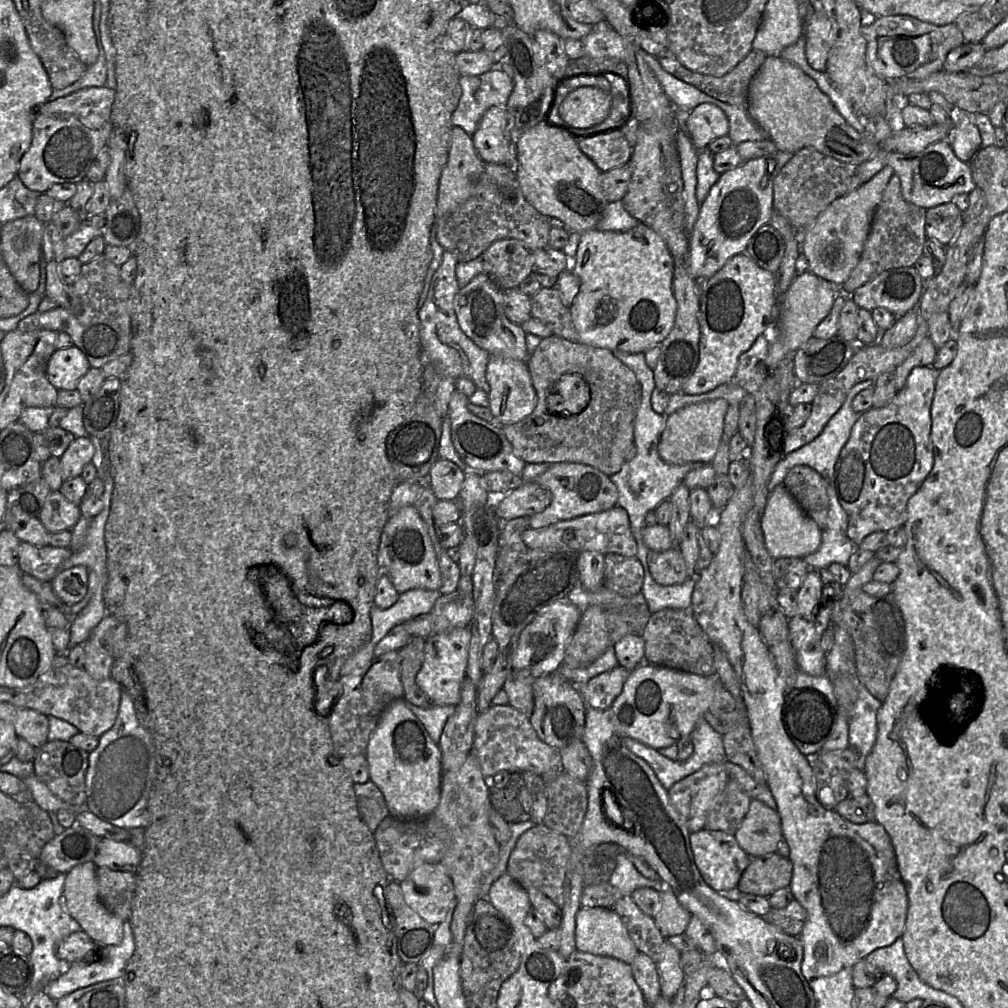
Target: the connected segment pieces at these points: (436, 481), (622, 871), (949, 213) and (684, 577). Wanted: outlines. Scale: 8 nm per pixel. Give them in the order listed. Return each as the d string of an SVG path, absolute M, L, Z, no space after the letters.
M439 458L430 470L429 485L438 500L456 501L465 476L466 471L458 465Z
M620 853L618 855L616 869L608 882L630 895L641 887L651 887L661 892L663 890L663 883L665 883L661 879L651 880L645 877L636 868L627 853Z
M952 201L926 210L926 236L943 246L955 239L963 224L963 213Z
M679 548L649 551L647 558L653 579L662 586L680 585L692 577Z

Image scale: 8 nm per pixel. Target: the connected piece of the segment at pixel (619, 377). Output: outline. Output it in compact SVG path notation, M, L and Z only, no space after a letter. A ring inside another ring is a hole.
M556 335L542 338L526 364L537 393L537 405L523 420L501 426L514 454L525 463L580 463L590 465L608 476L617 473L625 462L627 447L634 440L635 419L641 402L642 388L635 373L606 348L569 341ZM565 375L579 375L588 385L589 401L579 413L560 408L563 400L556 392L556 386Z

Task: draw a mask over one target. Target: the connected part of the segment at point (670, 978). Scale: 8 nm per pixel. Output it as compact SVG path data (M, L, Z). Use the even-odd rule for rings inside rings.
M667 939L663 943L657 963L661 996L673 999L683 985L685 974L681 968L681 952Z

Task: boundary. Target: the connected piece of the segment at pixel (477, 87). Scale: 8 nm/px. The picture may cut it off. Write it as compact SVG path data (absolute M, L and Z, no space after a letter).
M499 69L460 78L461 95L452 114L452 126L472 135L482 117L492 107L506 107L513 91L513 78Z

